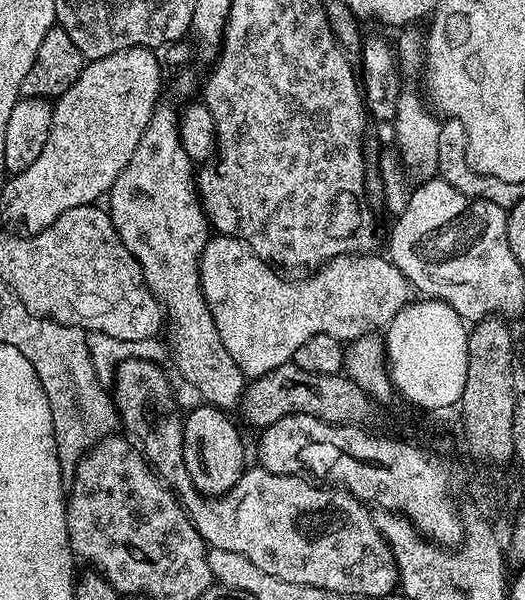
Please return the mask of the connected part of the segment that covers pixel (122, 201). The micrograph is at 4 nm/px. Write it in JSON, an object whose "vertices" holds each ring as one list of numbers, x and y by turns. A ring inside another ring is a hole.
{"vertices":[[166,104,159,105,155,110,152,120,148,124,148,128,144,128,144,136,140,136,140,144,136,144,136,152,132,152,132,160,128,160,128,164,124,168,124,172,120,172,120,176,116,180,116,184,112,184,108,195,108,213,112,224,116,228,116,232,120,236,120,240,124,244,124,248,128,248,128,252,132,252,132,256,136,256,136,260,140,264,140,268,144,272,144,278,148,284,148,288,158,297,158,303,162,305,165,321,168,323,168,334,170,330,170,354,174,357,174,366,178,369,178,374,199,394,199,399,205,400,211,406,217,406,220,410,227,412,233,411,241,403,242,394,248,385,248,379,242,373,242,369,236,364,236,360,232,360,232,356,228,356,228,348,224,348,224,344,220,340,220,332,216,332,216,320,212,320,208,304,204,300,204,292,200,284,200,260,207,242,212,237,212,227,210,221,206,219,206,213,202,210,202,200,198,192,198,183,196,181,196,166,191,162,188,152,184,152,184,144,180,140,180,132,178,131,179,115,174,114,166,107]]}

